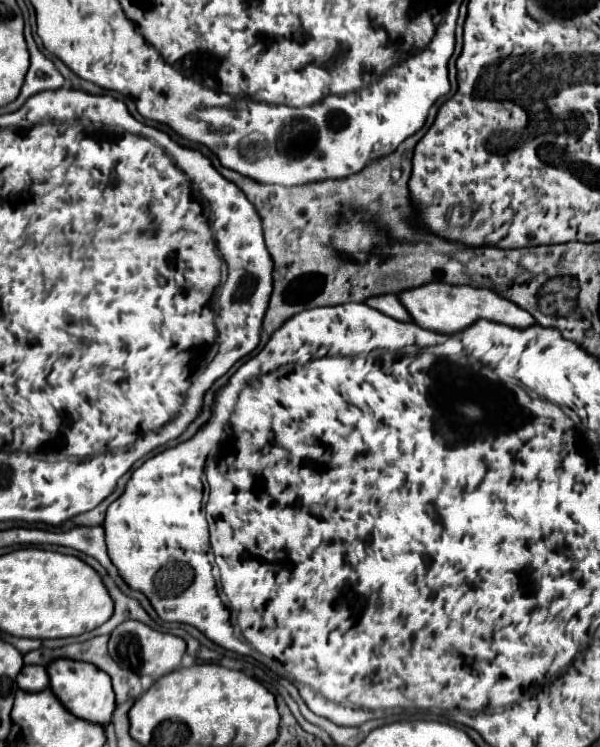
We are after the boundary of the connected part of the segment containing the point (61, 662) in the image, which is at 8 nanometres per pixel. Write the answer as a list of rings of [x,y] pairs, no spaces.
[[[68,657],[52,659],[46,665],[46,669],[50,675],[50,689],[54,691],[54,695],[62,701],[62,705],[70,713],[74,713],[76,717],[82,717],[82,719],[90,719],[92,723],[100,723],[100,725],[110,723],[112,711],[114,711],[114,691],[112,691],[110,677],[106,673],[102,673],[102,669],[94,667],[92,663],[76,661],[76,659],[68,659]]]

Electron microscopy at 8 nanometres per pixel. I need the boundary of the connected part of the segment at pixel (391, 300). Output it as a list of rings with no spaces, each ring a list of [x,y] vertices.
[[[372,297],[370,301],[366,301],[366,305],[378,309],[378,311],[382,311],[398,321],[408,321],[408,323],[414,321],[398,297]]]

